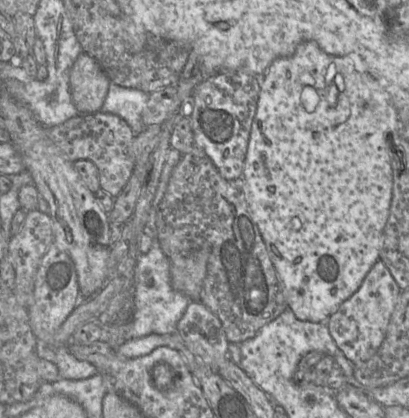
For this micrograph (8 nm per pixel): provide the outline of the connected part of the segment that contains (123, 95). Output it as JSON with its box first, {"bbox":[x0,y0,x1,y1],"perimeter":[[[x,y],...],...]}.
{"bbox":[100,81,149,136],"perimeter":[[[111,81],[100,111],[121,117],[136,136],[145,129],[142,113],[147,105],[148,98],[149,94],[140,89],[125,88]]]}

